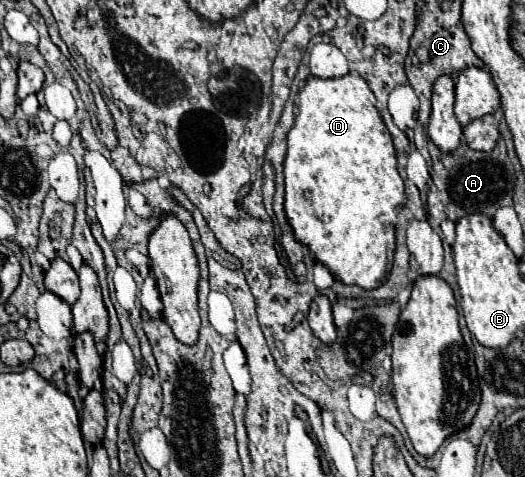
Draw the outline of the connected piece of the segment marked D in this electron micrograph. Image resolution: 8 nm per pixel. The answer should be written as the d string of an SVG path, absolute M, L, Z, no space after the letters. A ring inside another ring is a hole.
M344 75L340 79L320 79L320 77L310 77L306 81L306 87L300 91L300 103L298 103L298 113L294 119L294 127L288 131L286 135L286 143L288 143L288 151L286 151L286 159L284 159L284 189L286 189L286 197L284 197L284 213L286 219L290 223L290 227L294 229L294 237L298 243L306 245L314 259L318 263L322 263L324 267L328 267L328 271L334 275L334 279L346 283L346 285L358 285L362 289L376 289L384 283L390 265L394 261L394 223L396 223L396 215L400 211L400 207L404 207L406 203L406 193L404 193L404 181L398 175L396 169L396 155L394 155L394 145L392 145L392 137L390 131L386 129L376 105L376 97L372 95L368 83L360 77L360 75Z

